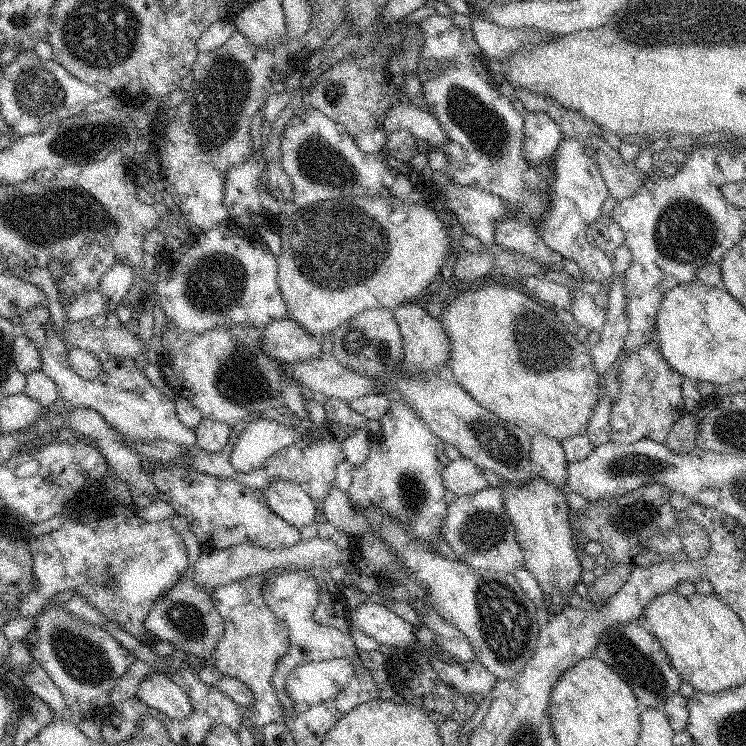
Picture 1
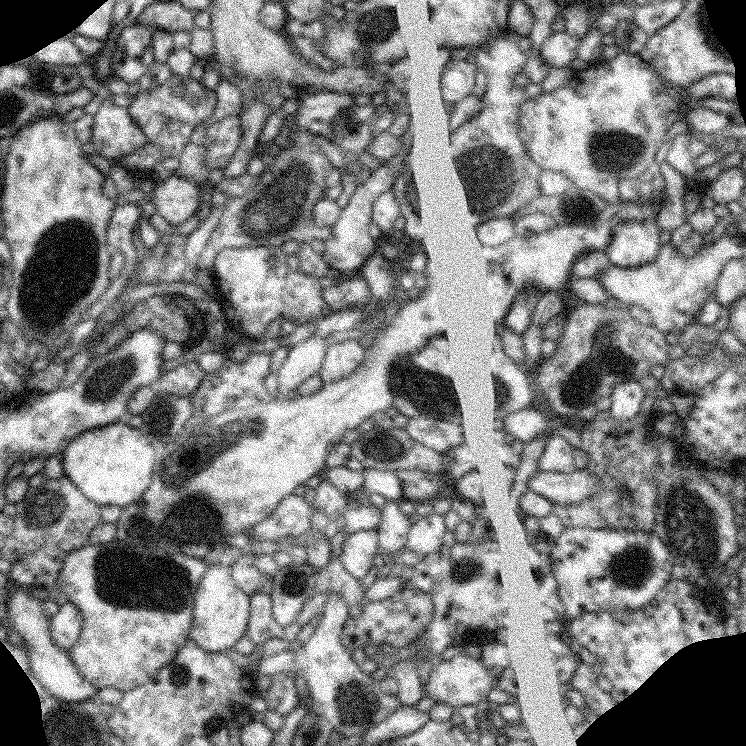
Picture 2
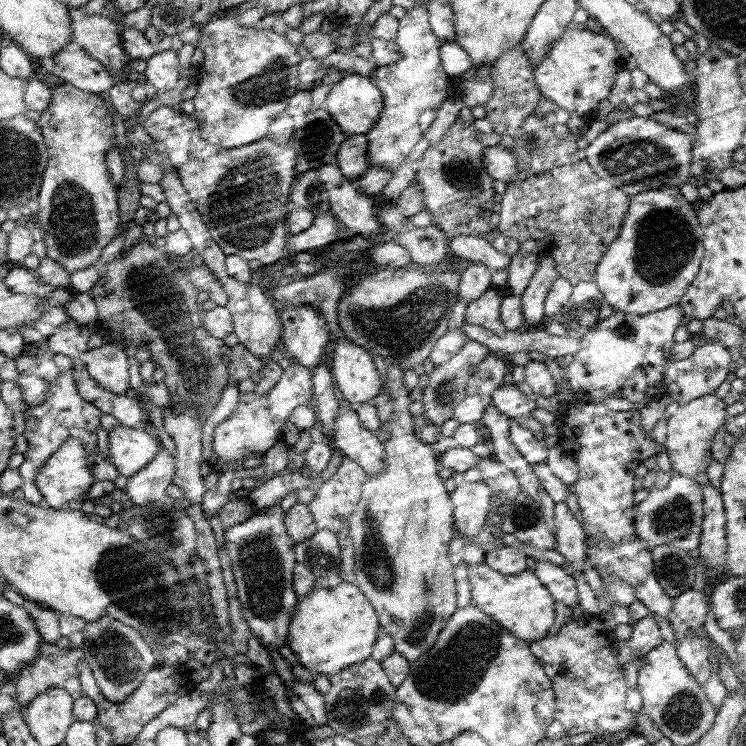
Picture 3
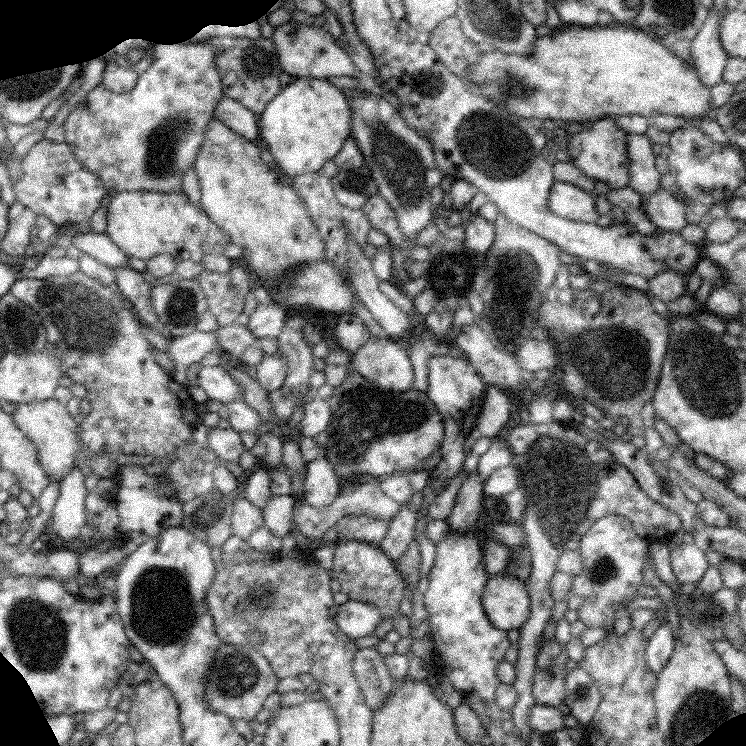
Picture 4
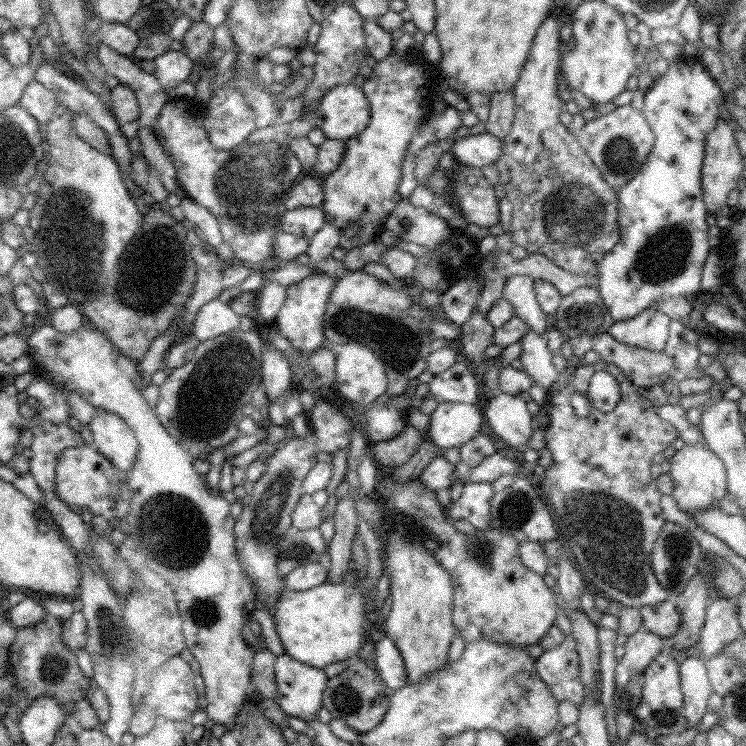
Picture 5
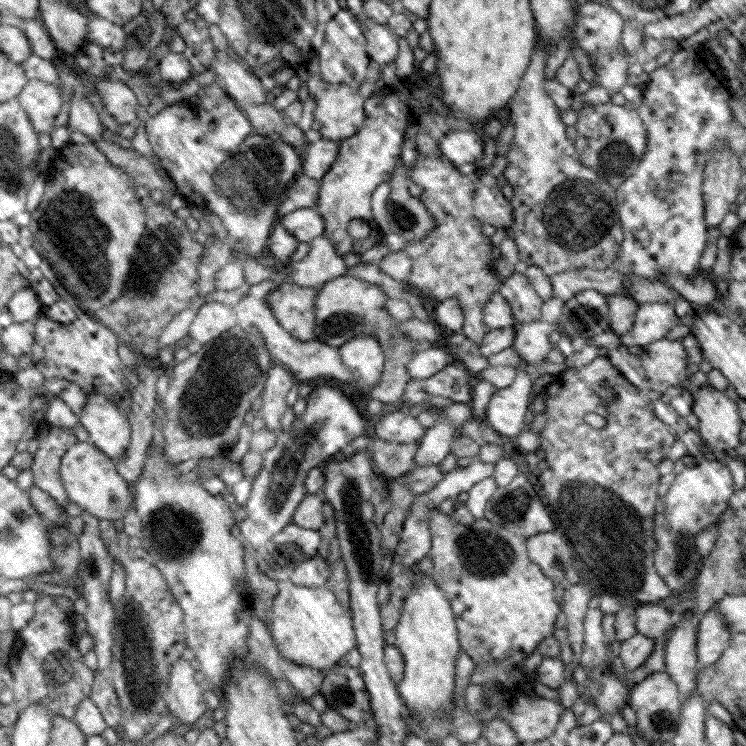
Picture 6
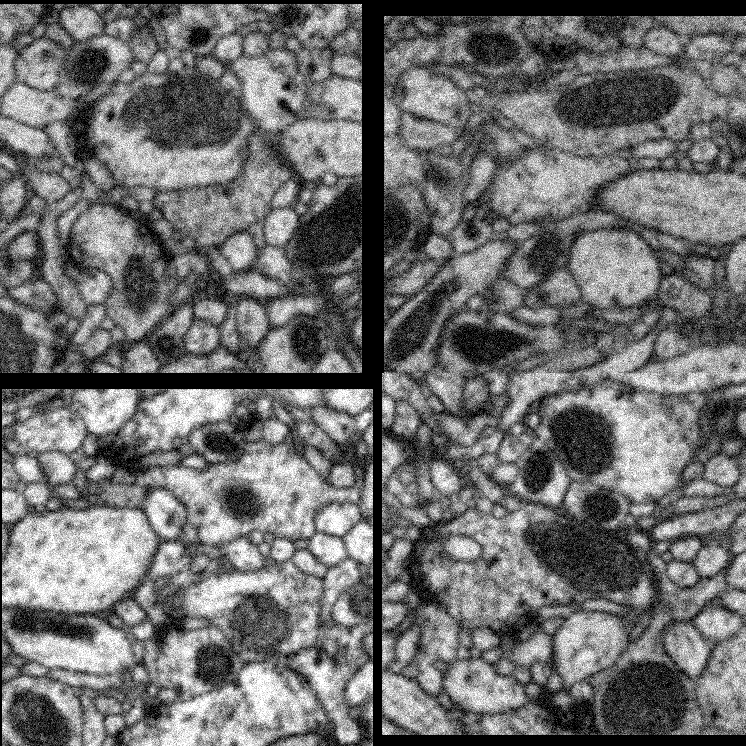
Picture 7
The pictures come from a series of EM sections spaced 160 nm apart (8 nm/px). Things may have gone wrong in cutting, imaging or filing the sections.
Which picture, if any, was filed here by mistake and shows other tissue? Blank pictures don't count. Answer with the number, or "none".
1

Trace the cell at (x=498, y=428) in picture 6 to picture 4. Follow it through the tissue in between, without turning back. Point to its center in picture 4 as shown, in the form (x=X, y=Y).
(x=219, y=386)

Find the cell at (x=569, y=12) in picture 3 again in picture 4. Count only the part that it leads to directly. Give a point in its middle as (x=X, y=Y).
(x=280, y=604)

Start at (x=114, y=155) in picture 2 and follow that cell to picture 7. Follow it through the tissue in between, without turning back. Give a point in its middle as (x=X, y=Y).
(x=428, y=94)

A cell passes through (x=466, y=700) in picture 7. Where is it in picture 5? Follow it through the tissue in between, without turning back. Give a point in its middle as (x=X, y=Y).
(x=720, y=422)

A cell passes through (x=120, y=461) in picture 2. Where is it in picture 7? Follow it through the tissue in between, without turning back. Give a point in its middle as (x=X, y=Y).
(x=617, y=269)

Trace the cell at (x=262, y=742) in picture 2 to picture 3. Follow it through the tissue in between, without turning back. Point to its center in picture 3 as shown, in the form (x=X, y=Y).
(x=646, y=635)

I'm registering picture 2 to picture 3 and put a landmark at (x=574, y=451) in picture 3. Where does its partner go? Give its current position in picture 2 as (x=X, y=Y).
(x=378, y=591)

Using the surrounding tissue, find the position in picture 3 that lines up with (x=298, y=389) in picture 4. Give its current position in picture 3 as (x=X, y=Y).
(x=448, y=390)

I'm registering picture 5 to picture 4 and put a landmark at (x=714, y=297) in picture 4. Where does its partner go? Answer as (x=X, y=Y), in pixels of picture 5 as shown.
(x=31, y=299)

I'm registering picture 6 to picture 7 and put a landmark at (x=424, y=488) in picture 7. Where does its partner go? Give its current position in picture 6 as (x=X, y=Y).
(x=506, y=389)

